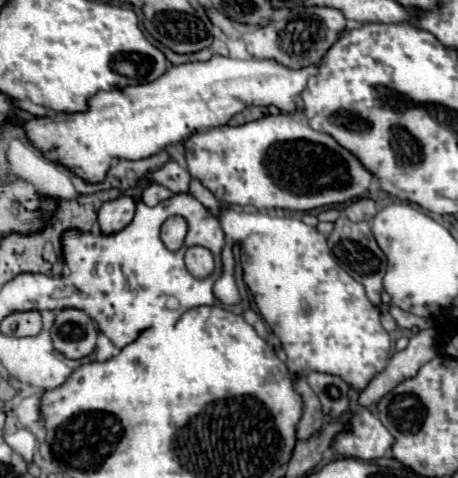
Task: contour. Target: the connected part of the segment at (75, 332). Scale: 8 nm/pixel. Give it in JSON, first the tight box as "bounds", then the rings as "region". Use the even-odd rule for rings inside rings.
{"bounds":[50,308,96,358],"region":[[[64,308],[56,314],[50,328],[54,348],[66,358],[84,358],[96,346],[96,328],[92,318],[78,308]]]}

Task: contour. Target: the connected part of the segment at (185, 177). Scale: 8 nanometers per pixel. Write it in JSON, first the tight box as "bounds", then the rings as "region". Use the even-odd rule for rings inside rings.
{"bounds":[146,160,190,194],"region":[[[168,160],[168,164],[164,164],[162,168],[150,172],[146,178],[148,178],[150,182],[156,182],[156,184],[166,186],[166,188],[172,190],[174,194],[178,194],[178,192],[188,192],[190,174],[188,174],[186,168],[178,166],[176,160]]]}

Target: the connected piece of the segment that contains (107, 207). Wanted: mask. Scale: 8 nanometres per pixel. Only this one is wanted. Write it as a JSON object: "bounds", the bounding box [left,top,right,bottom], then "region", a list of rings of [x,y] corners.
{"bounds":[98,196,134,236],"region":[[[120,196],[116,200],[104,202],[98,212],[100,232],[110,236],[126,228],[134,218],[134,200],[130,196]]]}

